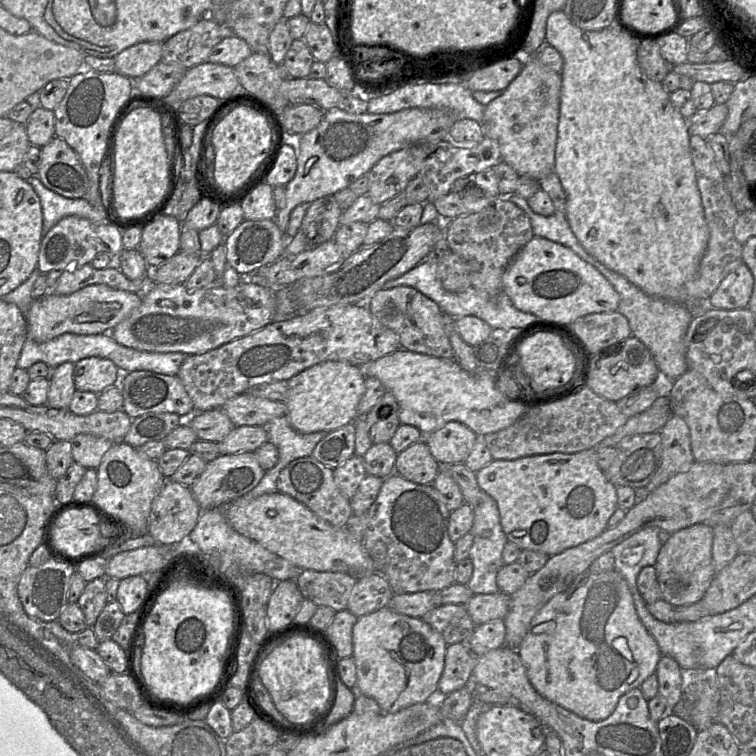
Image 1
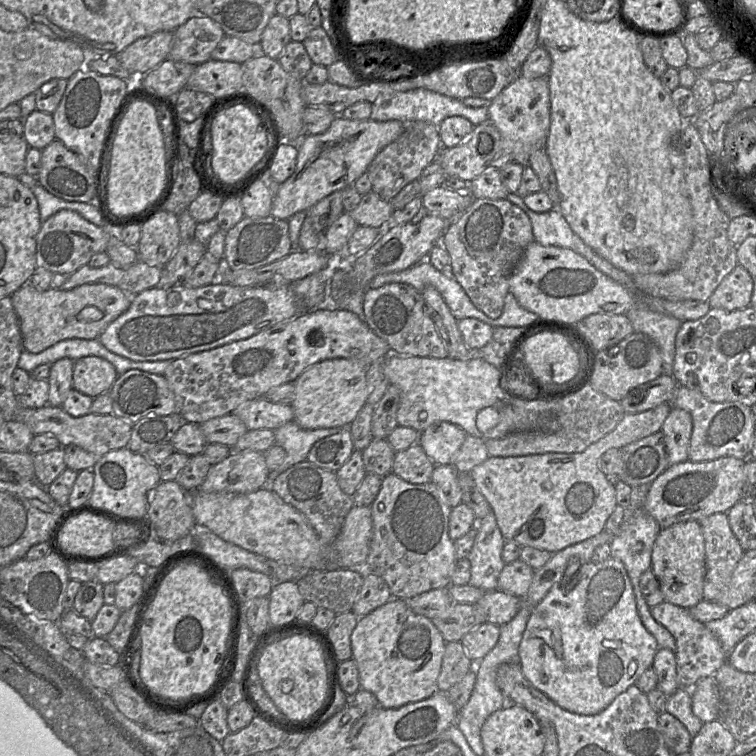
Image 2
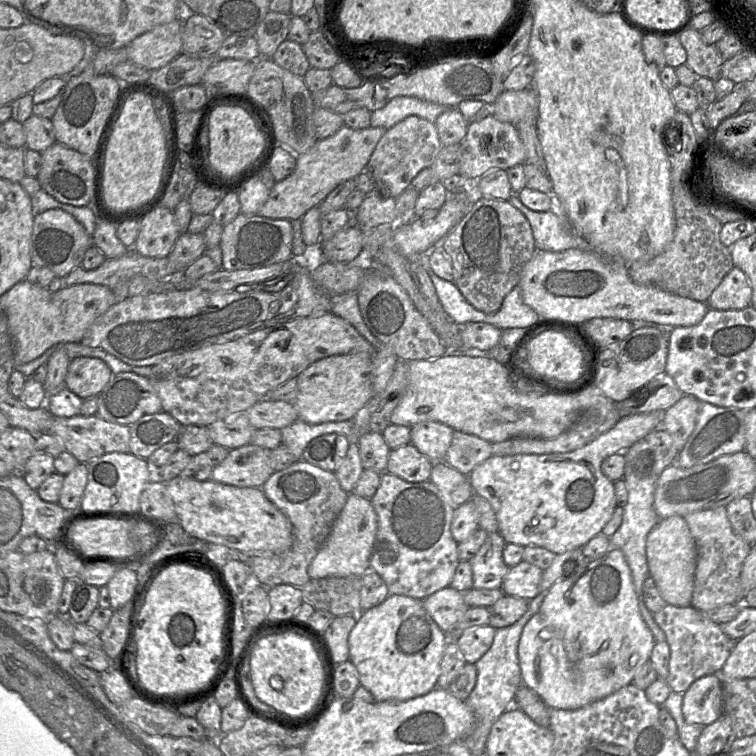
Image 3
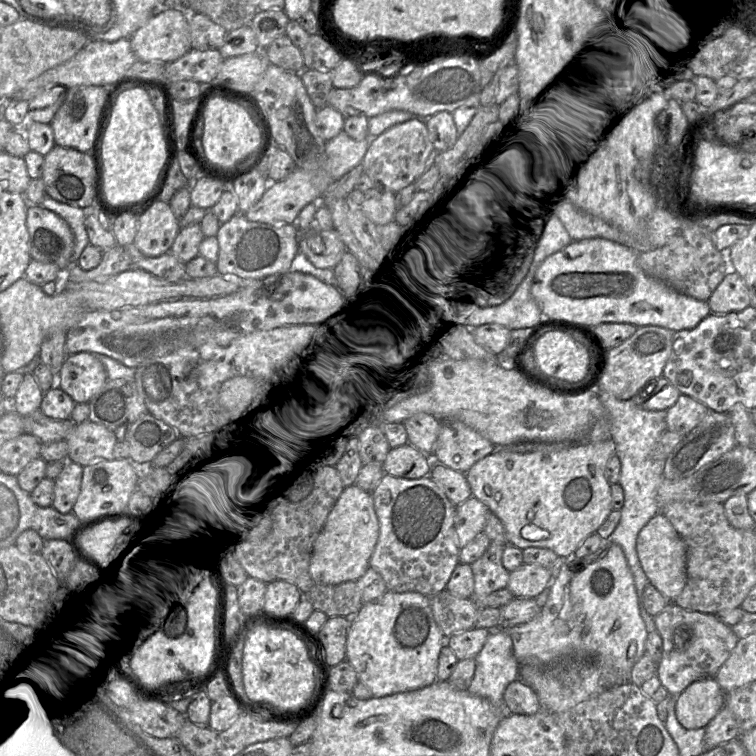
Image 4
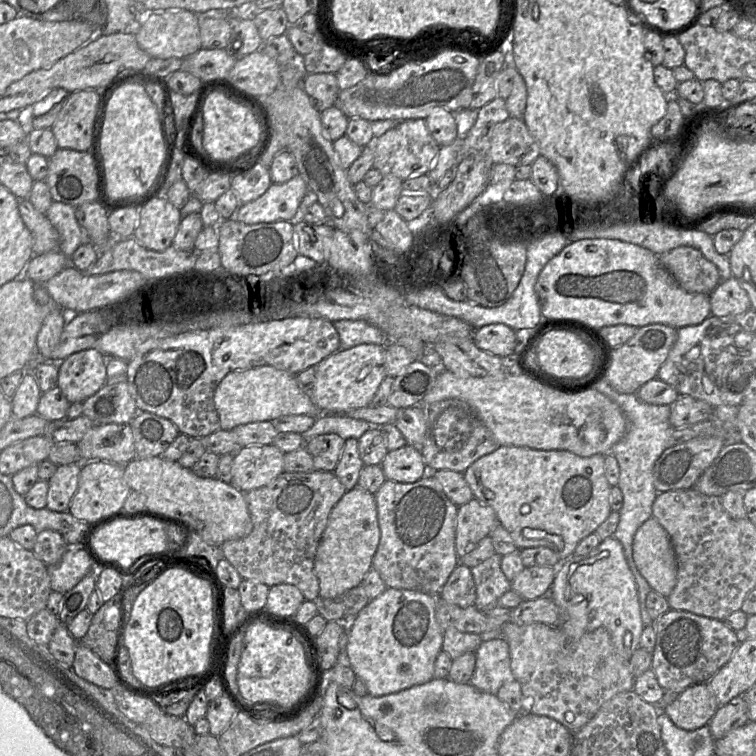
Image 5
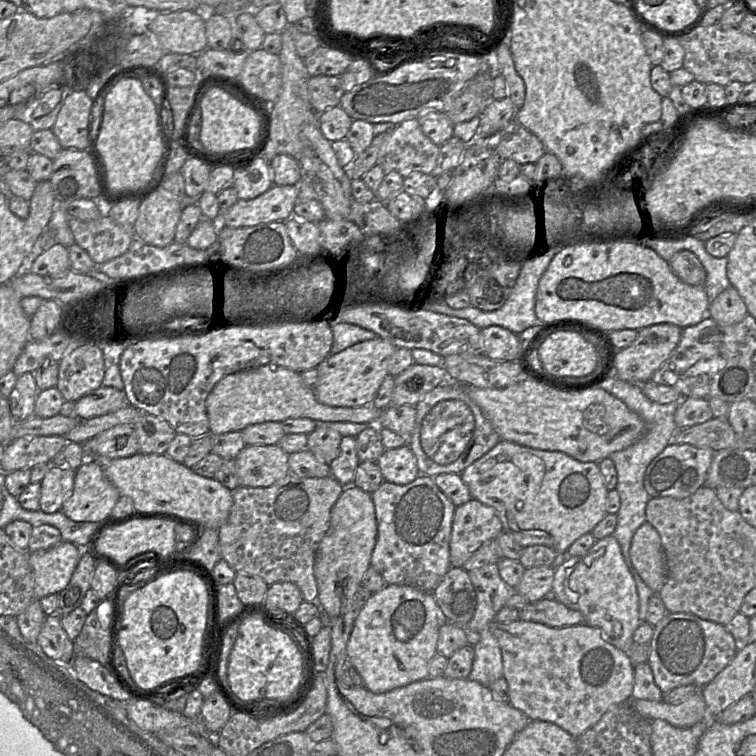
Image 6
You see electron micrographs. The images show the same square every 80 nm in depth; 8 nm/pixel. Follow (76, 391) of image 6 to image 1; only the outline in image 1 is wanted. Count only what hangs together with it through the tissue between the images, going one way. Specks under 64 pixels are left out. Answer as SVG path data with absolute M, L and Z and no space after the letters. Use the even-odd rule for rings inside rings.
M90 356L74 363L73 379L76 390L100 394L117 385L122 374L112 360Z

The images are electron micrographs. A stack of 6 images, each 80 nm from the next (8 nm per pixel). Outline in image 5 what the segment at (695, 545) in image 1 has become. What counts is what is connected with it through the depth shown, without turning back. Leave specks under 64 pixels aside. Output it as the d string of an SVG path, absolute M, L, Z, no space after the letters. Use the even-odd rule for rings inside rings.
M654 517L637 529L632 554L651 590L667 598L677 582L677 564L668 533Z

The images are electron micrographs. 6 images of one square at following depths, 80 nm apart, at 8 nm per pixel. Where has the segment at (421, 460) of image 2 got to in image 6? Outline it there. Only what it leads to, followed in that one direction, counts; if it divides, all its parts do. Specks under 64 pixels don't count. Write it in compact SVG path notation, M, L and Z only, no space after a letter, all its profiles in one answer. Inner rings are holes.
M409 445L385 449L376 461L384 481L397 485L406 485L419 475L417 459Z

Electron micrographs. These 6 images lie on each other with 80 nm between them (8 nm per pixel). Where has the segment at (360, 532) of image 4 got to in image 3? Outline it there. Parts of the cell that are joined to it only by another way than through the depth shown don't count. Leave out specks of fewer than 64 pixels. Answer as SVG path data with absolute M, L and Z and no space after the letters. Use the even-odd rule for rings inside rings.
M348 493L346 503L332 529L308 567L310 579L363 576L369 571L370 556L377 532L377 515L370 499Z

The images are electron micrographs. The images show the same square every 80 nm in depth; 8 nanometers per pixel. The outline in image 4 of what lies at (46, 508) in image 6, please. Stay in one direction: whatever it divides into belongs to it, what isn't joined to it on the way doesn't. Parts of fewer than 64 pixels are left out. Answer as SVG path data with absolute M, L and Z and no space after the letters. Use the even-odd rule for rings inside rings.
M73 461L67 463L54 480L54 495L51 507L60 513L72 512L80 492L83 467Z

